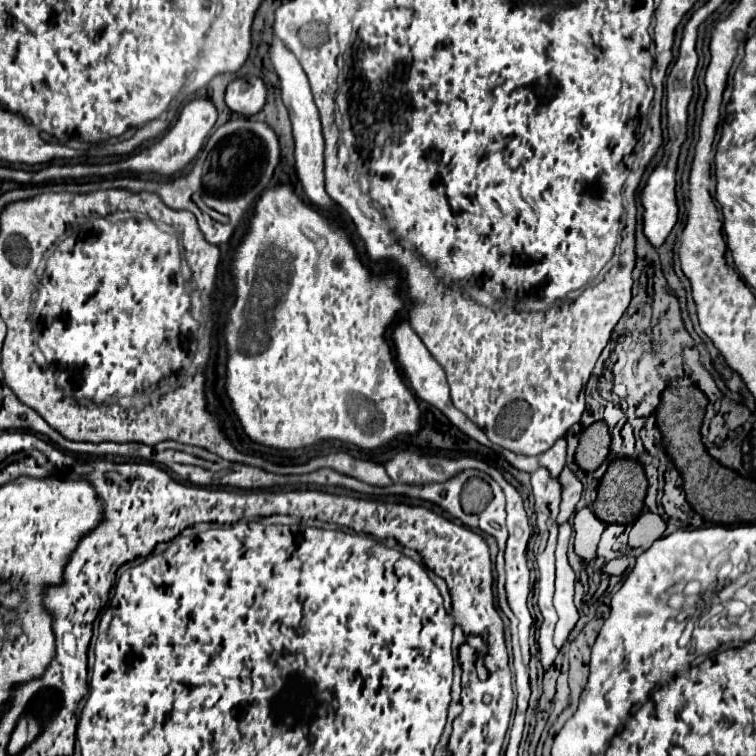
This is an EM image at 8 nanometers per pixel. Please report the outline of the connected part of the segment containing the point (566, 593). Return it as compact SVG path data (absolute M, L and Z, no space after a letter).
M565 522L559 526L559 544L557 544L557 580L555 580L555 610L559 616L557 628L555 628L555 644L557 648L561 648L569 636L569 632L573 630L573 626L579 620L577 608L573 604L573 592L575 592L575 572L569 566L567 560L567 546L569 546L569 538L571 538L571 524Z

